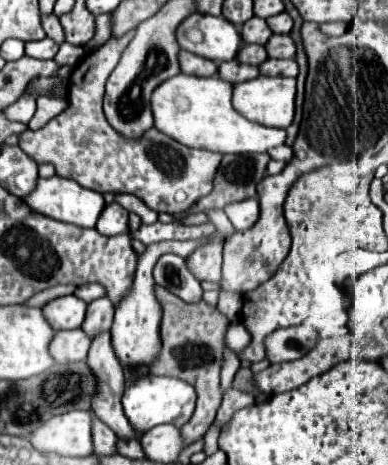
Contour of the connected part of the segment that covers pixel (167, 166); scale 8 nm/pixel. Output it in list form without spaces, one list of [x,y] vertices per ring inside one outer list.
[[[133,31],[123,37],[111,37],[103,47],[85,55],[69,77],[67,109],[39,131],[23,131],[19,135],[19,147],[37,165],[51,163],[59,177],[73,179],[87,189],[99,193],[131,193],[157,213],[181,213],[213,189],[213,175],[221,155],[185,147],[155,127],[139,139],[127,139],[107,123],[103,115],[105,83],[131,39]]]

